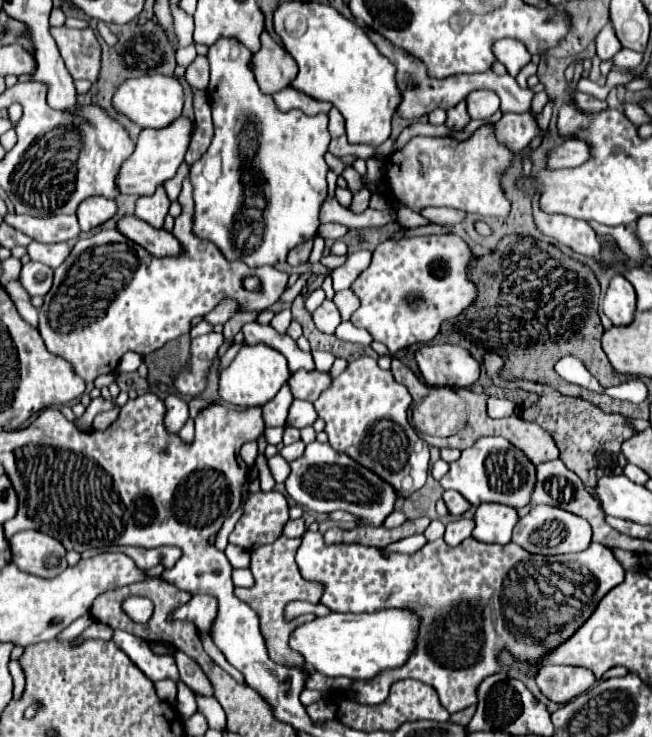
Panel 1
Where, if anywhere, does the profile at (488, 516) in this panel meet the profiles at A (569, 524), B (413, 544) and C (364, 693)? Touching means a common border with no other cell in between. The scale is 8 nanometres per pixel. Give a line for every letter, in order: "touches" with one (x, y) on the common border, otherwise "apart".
A: touches (512, 529)
B: apart
C: touches (488, 542)

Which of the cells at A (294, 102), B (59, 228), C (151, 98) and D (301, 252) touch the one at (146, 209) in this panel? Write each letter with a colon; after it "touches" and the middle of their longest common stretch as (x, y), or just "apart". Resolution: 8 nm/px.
A: apart
B: apart
C: apart
D: apart

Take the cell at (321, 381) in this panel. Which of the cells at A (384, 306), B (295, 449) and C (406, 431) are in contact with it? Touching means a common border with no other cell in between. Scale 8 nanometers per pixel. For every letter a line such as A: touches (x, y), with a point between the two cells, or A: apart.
A: apart
B: apart
C: touches (323, 391)

